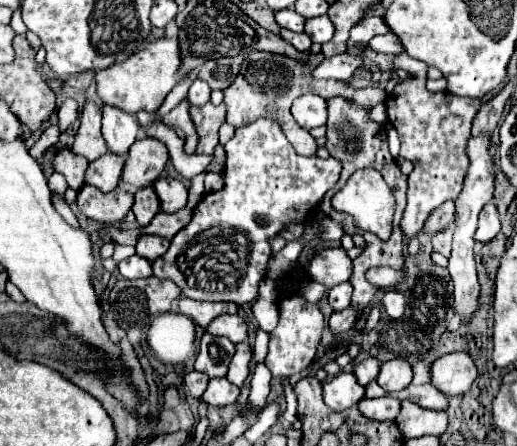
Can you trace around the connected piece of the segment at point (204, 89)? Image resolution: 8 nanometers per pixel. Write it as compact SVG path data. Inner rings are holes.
M196 79L196 81L190 85L188 101L190 101L190 105L204 105L204 103L208 103L208 101L210 101L210 87L208 87L208 83Z

